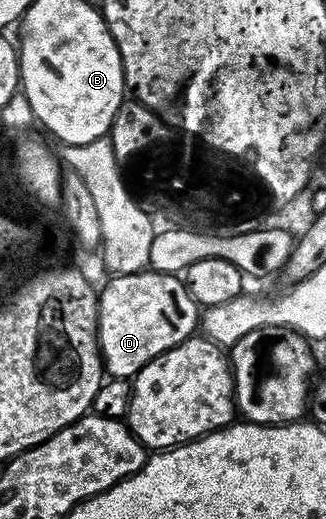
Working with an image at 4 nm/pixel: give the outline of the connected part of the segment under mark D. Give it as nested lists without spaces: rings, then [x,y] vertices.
[[[144,270],[139,273],[114,275],[108,280],[110,281],[109,284],[111,287],[109,287],[105,292],[102,291],[101,303],[98,305],[97,336],[100,355],[104,360],[103,366],[110,377],[113,377],[114,379],[132,379],[132,377],[145,367],[150,360],[154,359],[155,356],[161,355],[163,351],[170,350],[180,344],[183,340],[192,337],[196,333],[195,328],[197,326],[198,329],[201,320],[201,310],[194,297],[192,297],[186,281],[182,277],[175,275],[174,273]]]

